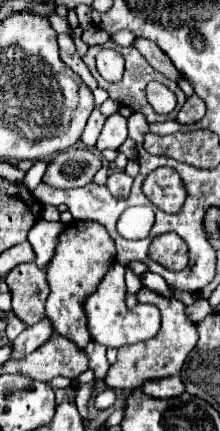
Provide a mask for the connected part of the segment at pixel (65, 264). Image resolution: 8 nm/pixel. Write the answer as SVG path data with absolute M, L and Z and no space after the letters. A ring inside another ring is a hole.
M72 221L68 231L60 235L60 243L56 247L54 259L48 263L48 283L50 283L50 297L46 301L46 317L52 323L52 329L70 339L78 349L84 349L90 341L86 315L82 313L82 303L88 293L92 293L100 279L106 275L110 261L116 259L116 247L112 245L112 237L108 235L106 227L96 221Z

